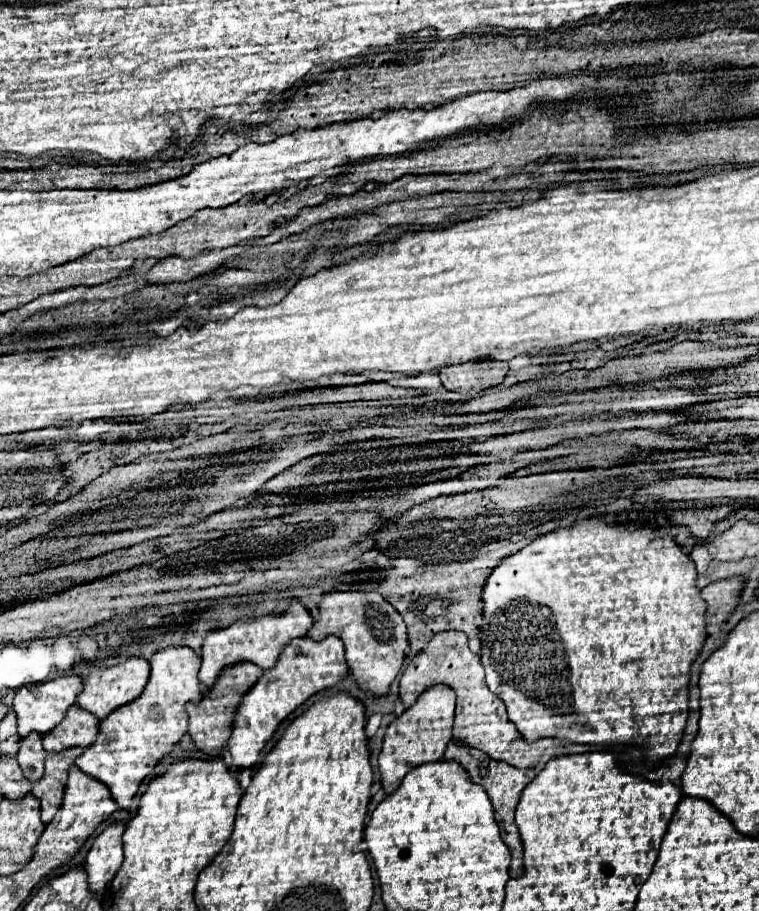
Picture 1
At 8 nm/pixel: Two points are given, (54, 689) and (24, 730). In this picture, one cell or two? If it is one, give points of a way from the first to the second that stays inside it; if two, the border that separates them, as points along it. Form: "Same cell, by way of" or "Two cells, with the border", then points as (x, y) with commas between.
Same cell, by way of (43, 696), (34, 723), (25, 728)

